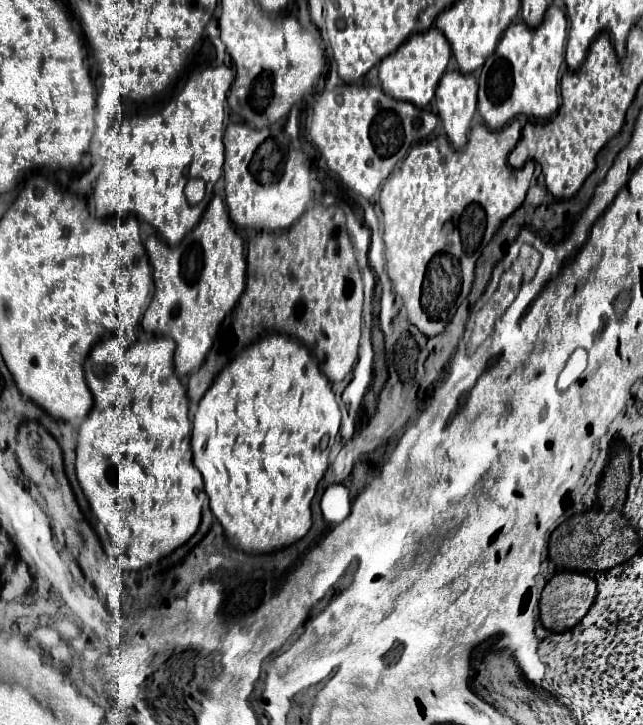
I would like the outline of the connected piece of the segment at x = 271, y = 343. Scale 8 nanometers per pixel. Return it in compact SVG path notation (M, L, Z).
M269 335L231 359L199 401L191 451L193 463L205 481L209 507L233 547L245 553L273 553L307 535L311 529L311 501L327 471L327 457L340 425L341 411L331 383L301 343L285 335Z

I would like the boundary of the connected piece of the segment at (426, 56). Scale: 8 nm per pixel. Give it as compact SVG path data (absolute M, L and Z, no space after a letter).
M435 27L423 35L411 35L395 53L391 53L379 63L379 85L383 93L391 95L393 99L407 101L413 103L415 107L425 109L435 97L437 85L447 69L449 59L451 47Z

